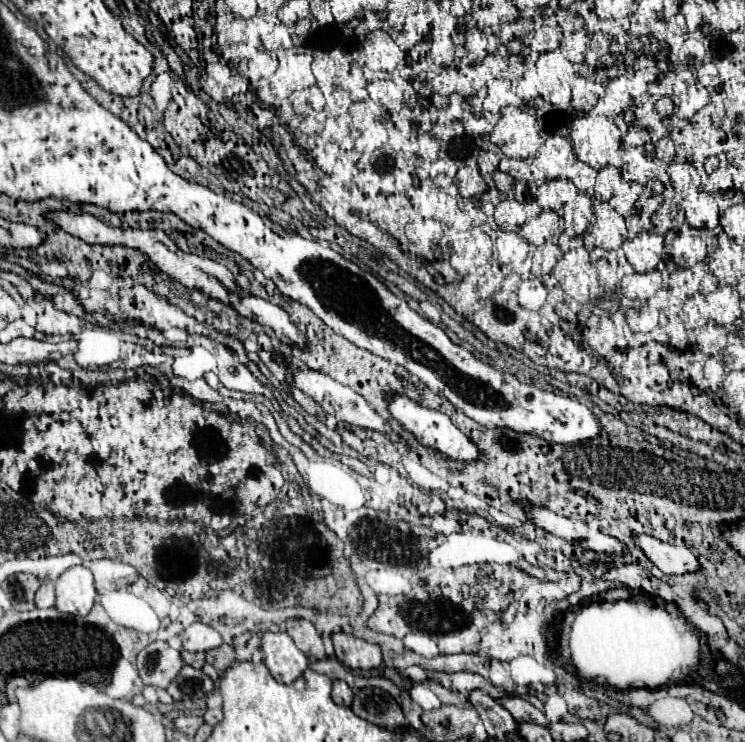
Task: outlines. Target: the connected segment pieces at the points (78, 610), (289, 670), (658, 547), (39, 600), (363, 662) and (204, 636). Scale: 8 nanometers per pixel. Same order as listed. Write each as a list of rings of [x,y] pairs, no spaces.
[[[84,566],[68,568],[56,580],[56,608],[64,614],[86,616],[96,602],[92,572]]]
[[[266,632],[262,636],[262,656],[270,674],[282,684],[292,684],[310,664],[310,658],[296,648],[286,632]]]
[[[636,536],[636,544],[664,574],[686,574],[702,568],[698,558],[688,548],[664,544],[652,536]]]
[[[44,582],[36,592],[36,606],[38,608],[52,608],[54,606],[54,584]]]
[[[332,634],[338,660],[352,670],[372,670],[382,664],[382,652],[378,644],[354,638],[352,634]]]
[[[196,622],[182,632],[182,646],[188,652],[206,652],[218,648],[220,644],[222,644],[222,636],[204,622]]]

